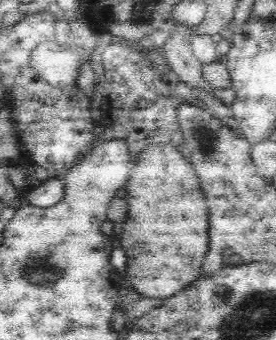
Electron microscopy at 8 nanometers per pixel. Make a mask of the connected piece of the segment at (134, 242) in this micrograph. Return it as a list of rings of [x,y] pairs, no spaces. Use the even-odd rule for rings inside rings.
[[[169,144],[146,145],[138,154],[130,178],[123,188],[127,191],[129,211],[121,233],[121,245],[127,253],[127,279],[129,285],[144,299],[163,301],[177,295],[201,275],[201,265],[209,249],[209,219],[207,203],[186,153]]]

